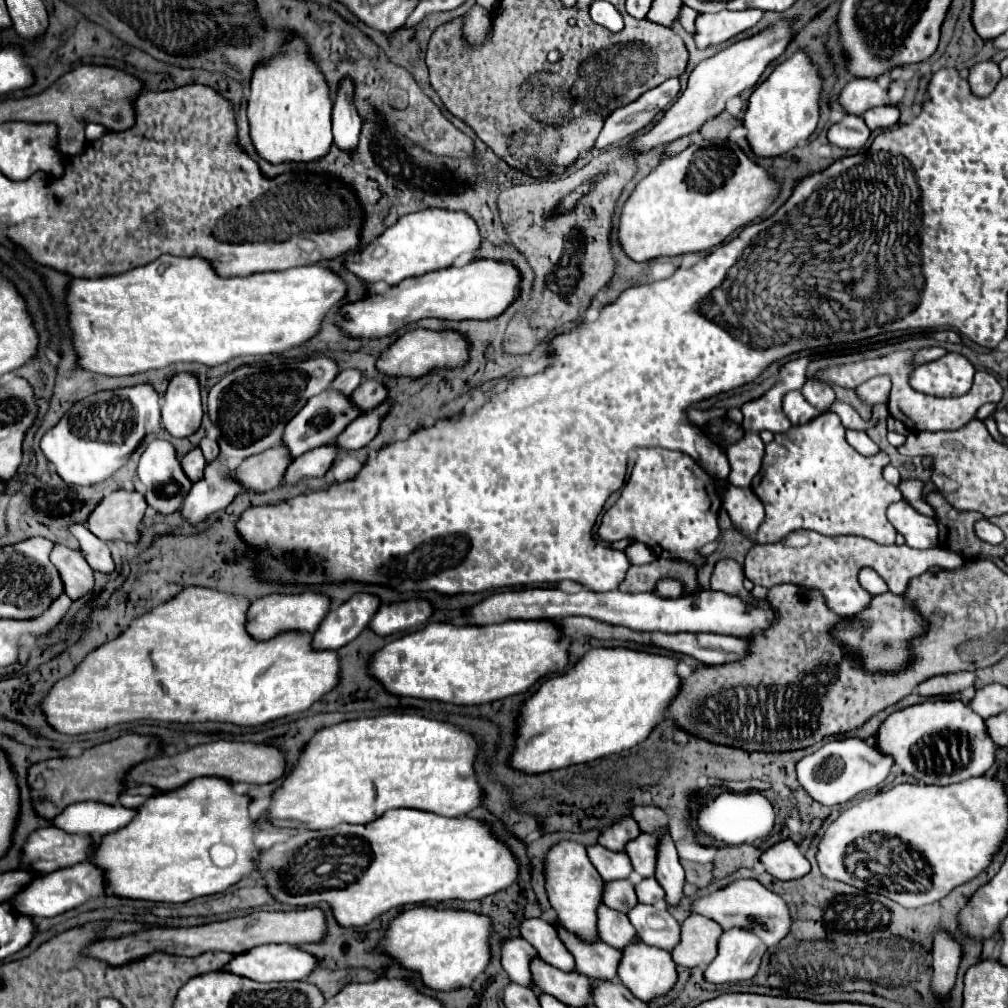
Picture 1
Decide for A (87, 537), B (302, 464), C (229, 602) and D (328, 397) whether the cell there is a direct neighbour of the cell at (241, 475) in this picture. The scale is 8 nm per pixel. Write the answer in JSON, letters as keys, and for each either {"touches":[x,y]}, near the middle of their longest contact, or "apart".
{"A":"apart","B":{"touches":[284,471]},"C":"apart","D":{"touches":[287,450]}}

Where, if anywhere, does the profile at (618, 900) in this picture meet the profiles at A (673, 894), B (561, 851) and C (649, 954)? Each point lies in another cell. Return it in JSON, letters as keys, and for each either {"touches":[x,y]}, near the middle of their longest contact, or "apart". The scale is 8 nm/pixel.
{"A":"apart","B":{"touches":[603,893]},"C":"apart"}

